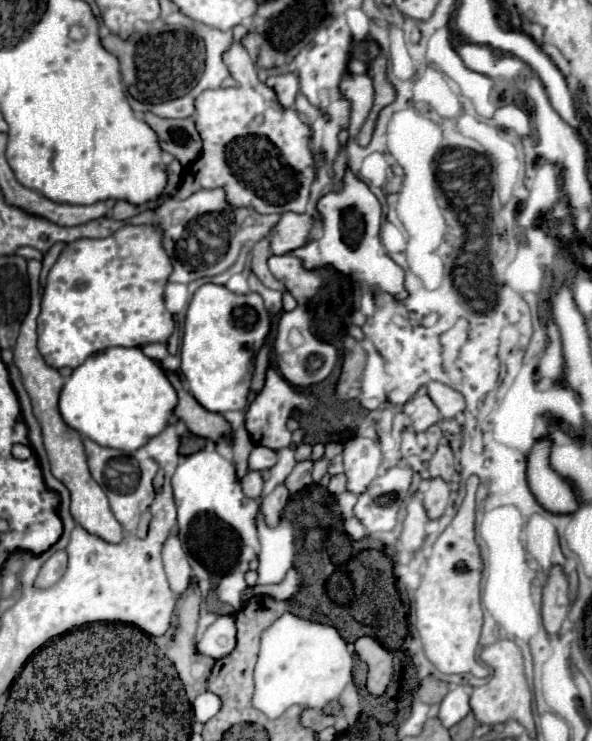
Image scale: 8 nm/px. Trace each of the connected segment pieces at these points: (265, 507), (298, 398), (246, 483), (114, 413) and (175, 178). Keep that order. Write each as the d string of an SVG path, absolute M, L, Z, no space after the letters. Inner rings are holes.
M278 484L278 486L274 488L274 492L268 494L266 500L262 502L262 512L264 512L266 522L268 522L270 526L276 526L276 524L278 524L280 514L282 514L282 510L284 510L288 498L290 498L288 488L286 488L284 484Z
M268 368L264 388L244 410L244 426L256 446L266 446L278 452L292 444L292 432L288 430L288 420L294 416L294 412L310 412L314 406L316 406L316 398L312 394L294 390L292 386L288 386L288 382L284 382L284 378L274 368Z
M248 472L242 478L242 490L248 498L258 498L262 492L262 476L260 472Z
M108 348L106 352L90 356L82 366L78 366L70 374L60 392L60 414L70 428L94 440L100 446L124 452L134 452L136 448L144 446L144 442L160 434L168 424L174 406L176 406L176 390L164 376L162 368L152 358L144 356L140 348Z
M172 160L168 164L168 178L170 178L170 194L176 192L178 184L180 184L180 174L182 174L182 166L178 160Z

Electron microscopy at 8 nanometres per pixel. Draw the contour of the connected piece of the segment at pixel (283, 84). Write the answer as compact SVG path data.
M274 74L274 76L268 76L266 86L276 92L282 108L290 108L294 104L298 88L300 88L298 78L294 74Z

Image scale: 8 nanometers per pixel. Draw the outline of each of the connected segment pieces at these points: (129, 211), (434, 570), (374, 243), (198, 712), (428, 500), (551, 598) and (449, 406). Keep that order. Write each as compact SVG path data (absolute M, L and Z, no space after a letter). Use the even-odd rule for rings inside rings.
M118 200L116 206L114 206L112 218L116 218L116 220L126 220L126 218L130 218L130 216L134 216L134 214L140 214L144 208L146 208L146 206L134 206L134 204L130 204L130 202Z
M478 478L466 482L464 502L450 522L450 526L434 542L428 566L420 588L416 590L416 628L424 644L428 660L444 674L472 674L486 678L490 670L476 658L480 628L482 628L482 606L480 606L480 574L482 560L474 542L474 492Z
M346 168L342 178L342 188L338 192L328 192L318 200L318 214L322 220L322 238L308 240L304 246L290 250L288 254L302 260L306 270L324 270L334 268L336 272L350 276L362 288L370 292L386 292L398 302L408 296L404 288L404 270L386 254L378 232L380 232L380 202L370 192L370 188L360 182L350 168Z
M204 692L200 694L196 700L194 700L194 718L202 724L206 724L210 718L214 718L218 712L220 712L220 706L222 706L222 700L212 694L212 692Z
M442 478L428 480L428 488L424 490L424 508L430 518L440 518L450 500L450 488Z
M554 566L548 574L548 582L544 586L544 602L542 602L542 620L544 620L546 634L550 638L560 634L568 608L570 608L568 580L566 580L562 568Z
M430 382L428 396L436 404L436 408L440 410L444 420L452 420L452 418L456 418L456 414L460 414L464 410L464 396L458 390L454 390L442 382Z

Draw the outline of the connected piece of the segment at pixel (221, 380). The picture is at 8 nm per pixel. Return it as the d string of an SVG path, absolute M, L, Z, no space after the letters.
M204 284L194 292L186 312L182 338L182 374L188 380L190 394L206 408L218 414L244 410L248 402L250 380L254 374L254 356L270 332L268 310L260 294L234 294L226 286Z

